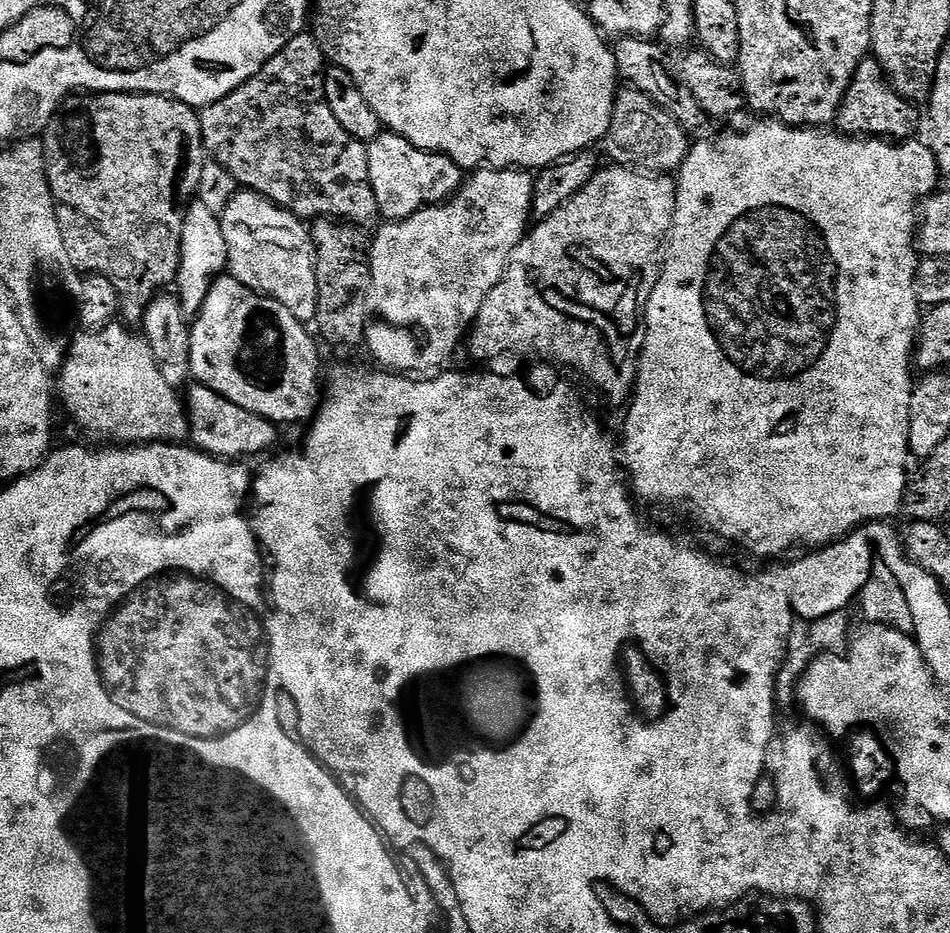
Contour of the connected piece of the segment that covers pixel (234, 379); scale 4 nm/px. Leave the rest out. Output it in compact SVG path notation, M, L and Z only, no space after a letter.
M221 274L212 281L203 309L190 327L190 364L192 376L199 383L222 394L234 406L242 406L242 410L250 410L250 414L258 414L277 426L303 425L316 415L322 403L320 348L304 329L307 327L282 302L250 290L230 274Z

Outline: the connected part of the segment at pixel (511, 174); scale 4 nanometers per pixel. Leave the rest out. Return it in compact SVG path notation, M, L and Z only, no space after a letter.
M476 170L465 179L460 191L451 200L435 204L431 208L424 208L415 212L409 220L403 222L384 222L375 229L376 241L371 241L370 255L372 257L372 303L374 315L368 321L366 333L366 348L372 351L372 356L381 369L397 374L432 374L443 369L444 364L456 352L460 339L469 335L470 329L475 325L478 314L486 302L486 298L500 285L500 280L508 268L508 261L512 259L512 252L520 245L529 231L528 219L533 219L532 211L532 185L533 177L524 170L505 170L493 172L491 170Z

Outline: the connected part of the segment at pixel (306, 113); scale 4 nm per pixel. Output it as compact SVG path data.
M311 34L296 36L254 78L247 80L241 88L200 112L204 150L215 163L221 164L235 178L241 189L257 192L259 196L264 196L270 203L277 204L279 208L284 208L287 212L292 212L300 220L315 222L327 218L343 222L349 226L355 226L361 230L372 230L381 223L382 217L378 210L378 198L374 198L374 190L370 184L368 144L363 140L356 140L350 134L346 134L346 130L342 130L342 126L338 126L338 122L335 120L326 100L325 71L326 57L324 51L320 48L320 44L316 41L316 37Z

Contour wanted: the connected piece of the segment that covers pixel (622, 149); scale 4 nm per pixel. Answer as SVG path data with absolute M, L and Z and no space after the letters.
M621 87L616 93L610 130L602 141L602 148L608 151L613 165L645 174L672 174L688 157L690 140L684 137L684 128L674 117L667 116L652 104L655 103L649 102L635 88Z

